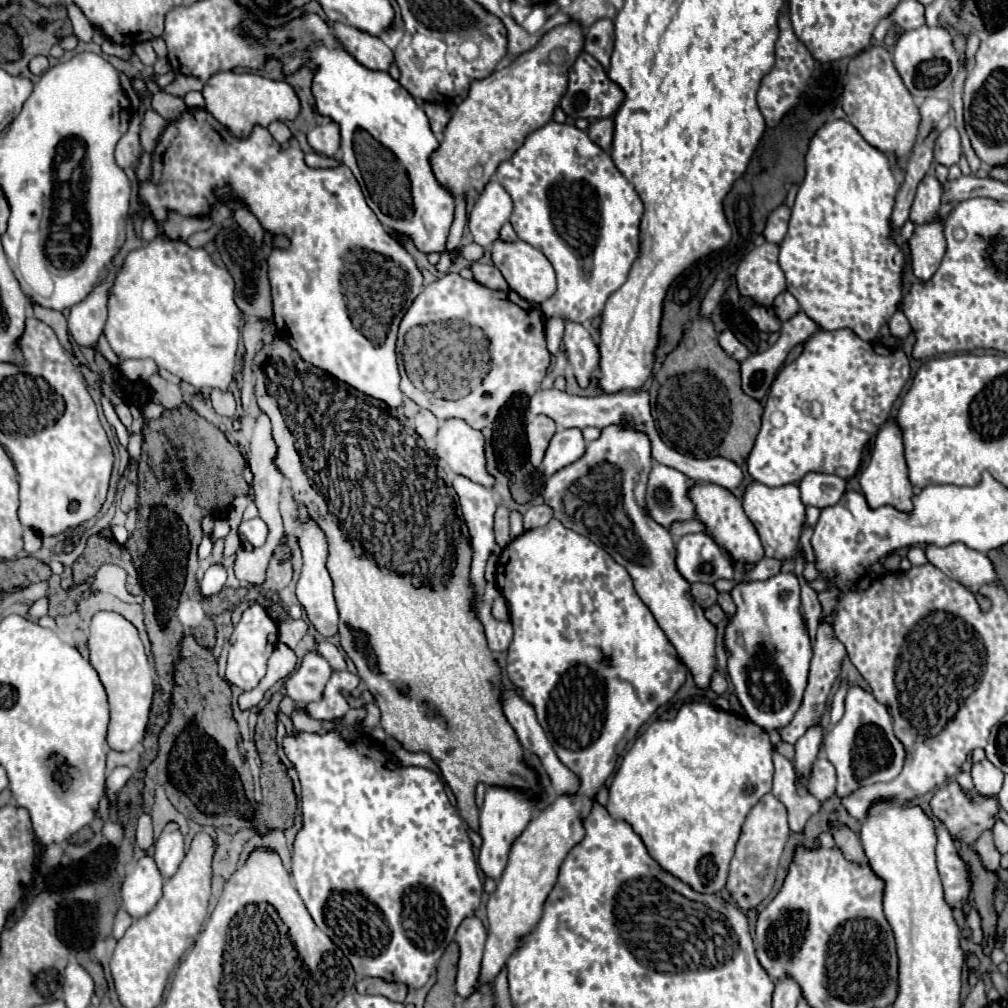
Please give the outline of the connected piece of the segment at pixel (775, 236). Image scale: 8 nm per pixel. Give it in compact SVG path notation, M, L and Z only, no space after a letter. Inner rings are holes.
M785 205L777 207L777 209L767 217L763 237L765 237L769 243L781 243L783 237L785 237L785 233L787 233L789 217L791 217L791 209L789 209L789 207L785 207Z

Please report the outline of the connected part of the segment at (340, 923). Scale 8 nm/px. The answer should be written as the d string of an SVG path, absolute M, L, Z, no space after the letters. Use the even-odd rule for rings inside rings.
M333 729L325 735L315 735L315 733L299 733L297 737L285 737L283 739L283 749L289 757L289 761L295 765L299 779L301 779L301 809L303 809L303 829L295 837L293 845L293 879L297 885L297 891L313 917L315 925L327 933L327 937L341 947L345 957L351 961L355 973L359 977L381 977L383 981L397 981L409 985L409 991L415 991L423 987L433 973L439 957L447 949L447 945L455 939L455 931L459 923L473 915L475 909L481 903L483 895L483 883L477 871L477 861L471 849L471 841L467 835L467 827L463 819L459 817L457 809L451 805L445 787L439 779L437 773L421 767L403 767L399 763L393 763L387 759L387 753L375 751L373 757L369 757L369 749L373 745L365 741L349 743L347 739L341 737L339 729Z

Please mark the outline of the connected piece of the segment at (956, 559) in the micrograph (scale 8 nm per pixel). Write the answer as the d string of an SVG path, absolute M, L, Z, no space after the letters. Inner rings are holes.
M953 543L949 547L927 547L927 559L941 569L947 577L959 581L969 591L977 593L981 585L997 583L997 575L989 557L981 551L973 551L963 543Z

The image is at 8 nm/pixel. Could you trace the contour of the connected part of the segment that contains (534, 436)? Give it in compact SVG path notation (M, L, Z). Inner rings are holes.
M535 417L527 425L527 441L529 441L529 453L531 453L533 467L537 469L543 467L543 455L555 431L557 431L557 425L553 425L549 417Z

